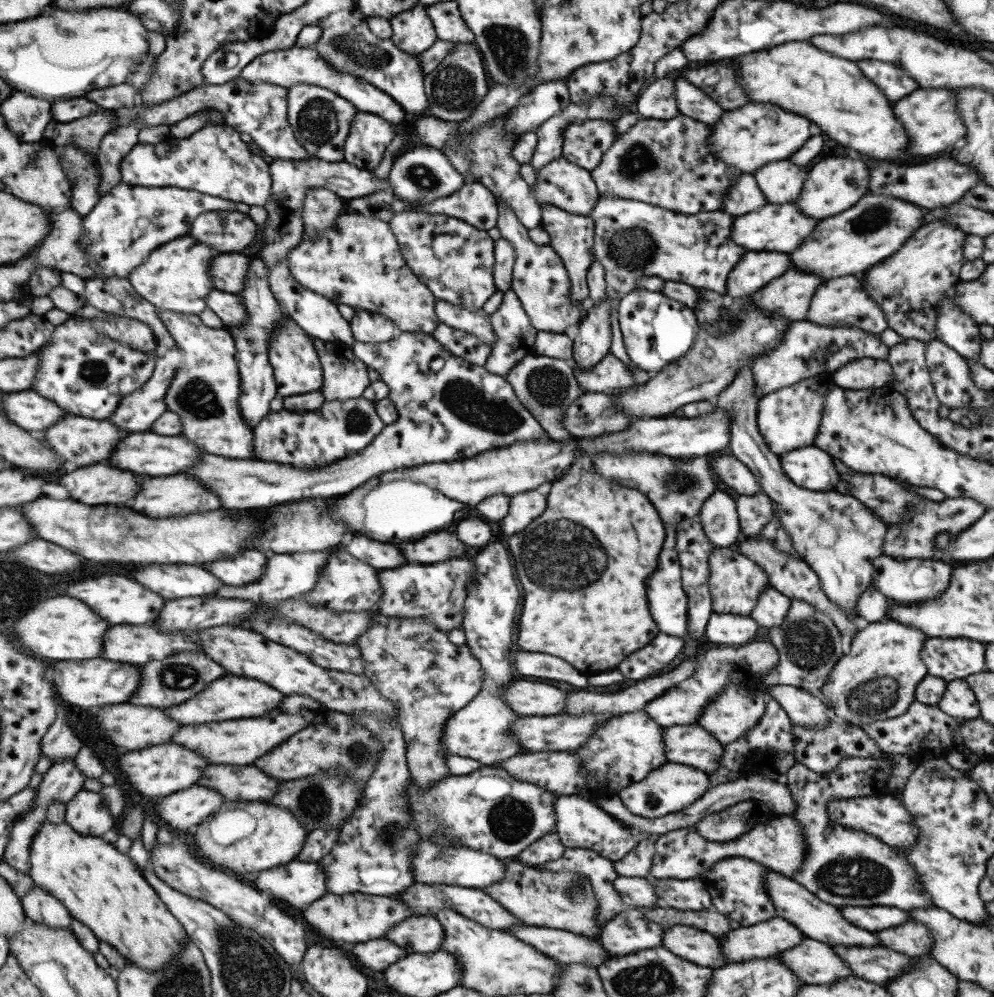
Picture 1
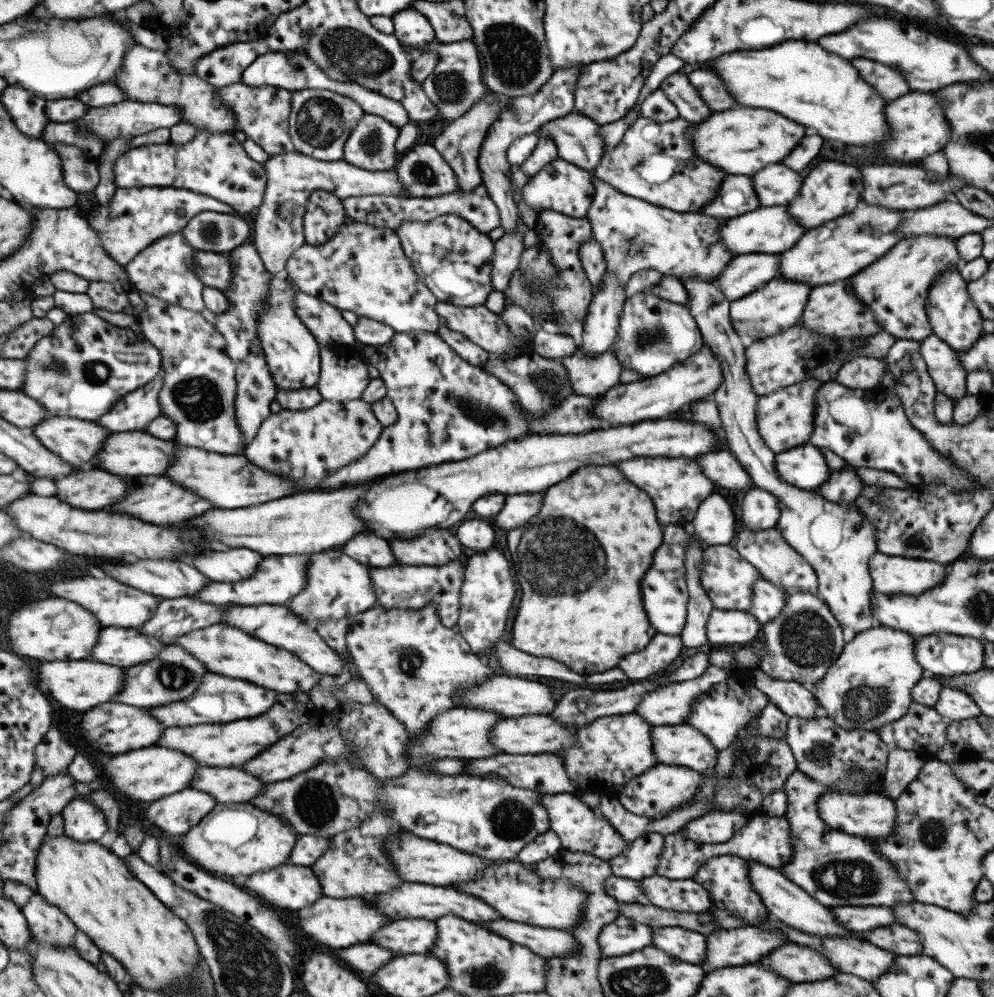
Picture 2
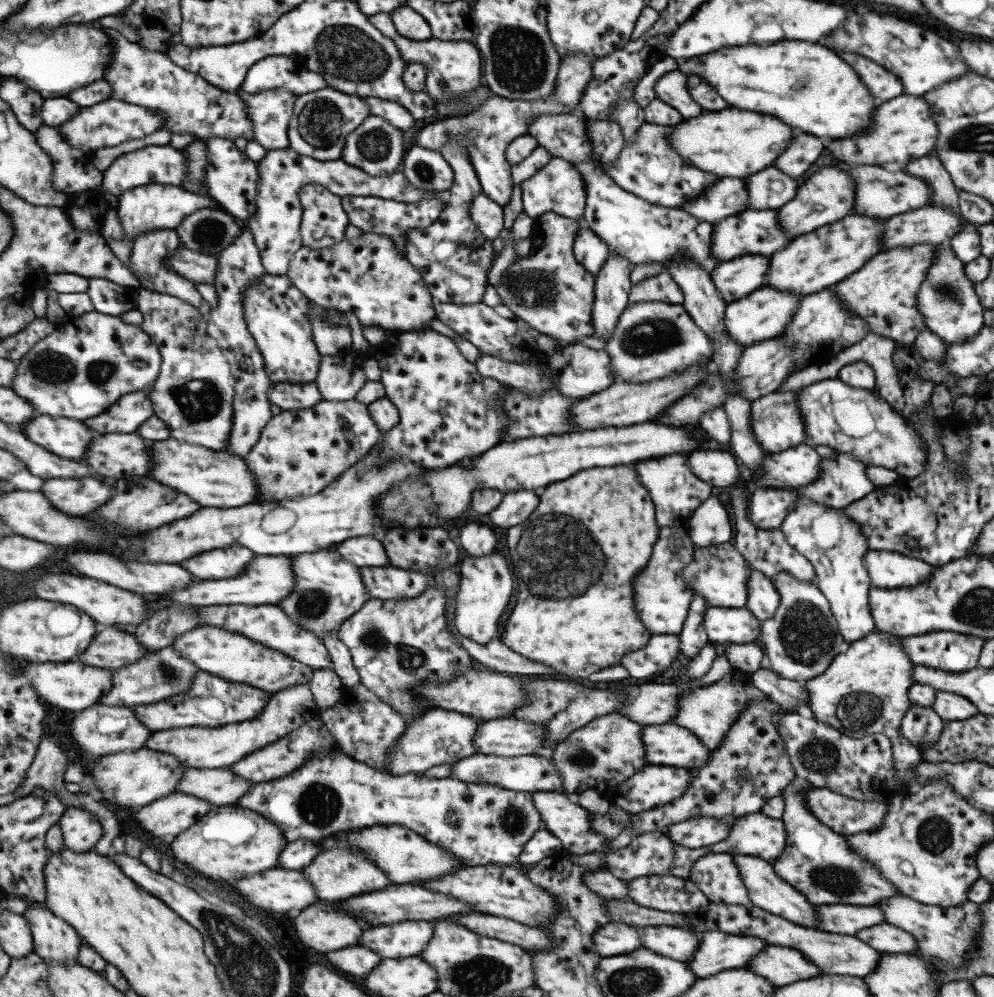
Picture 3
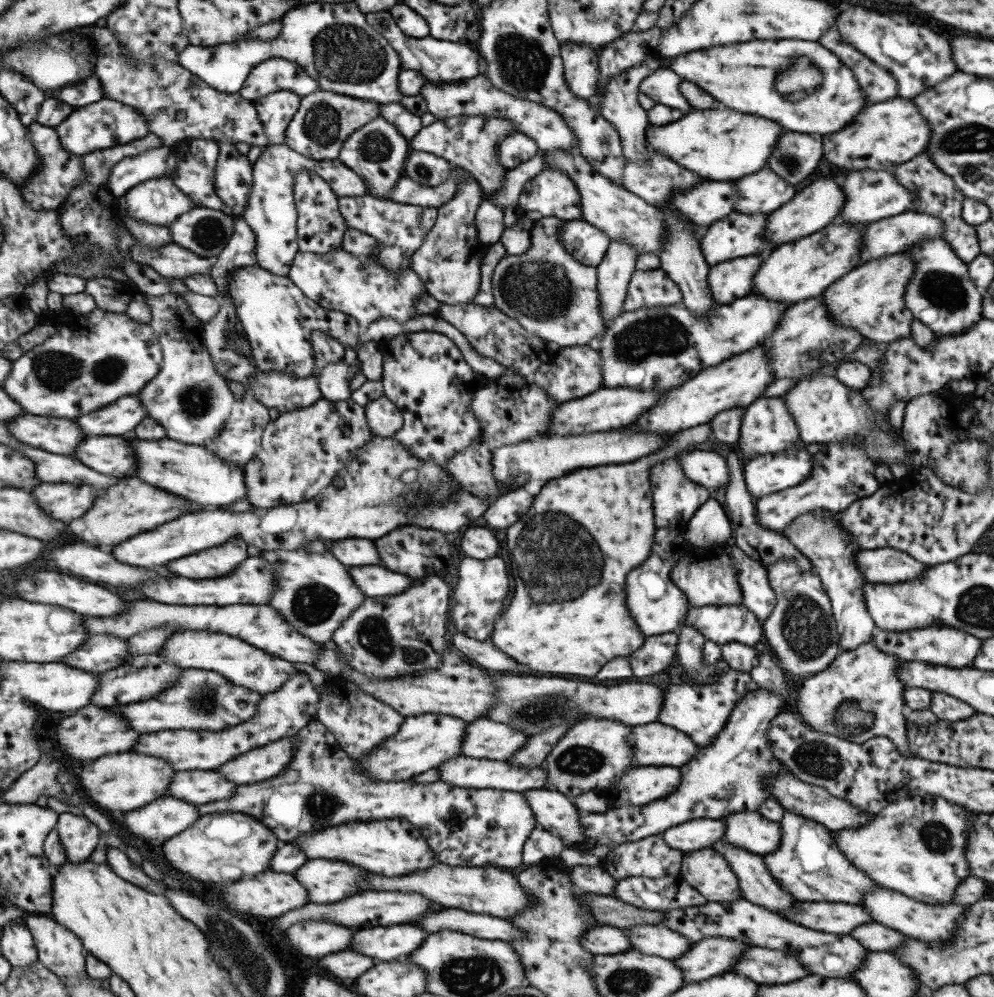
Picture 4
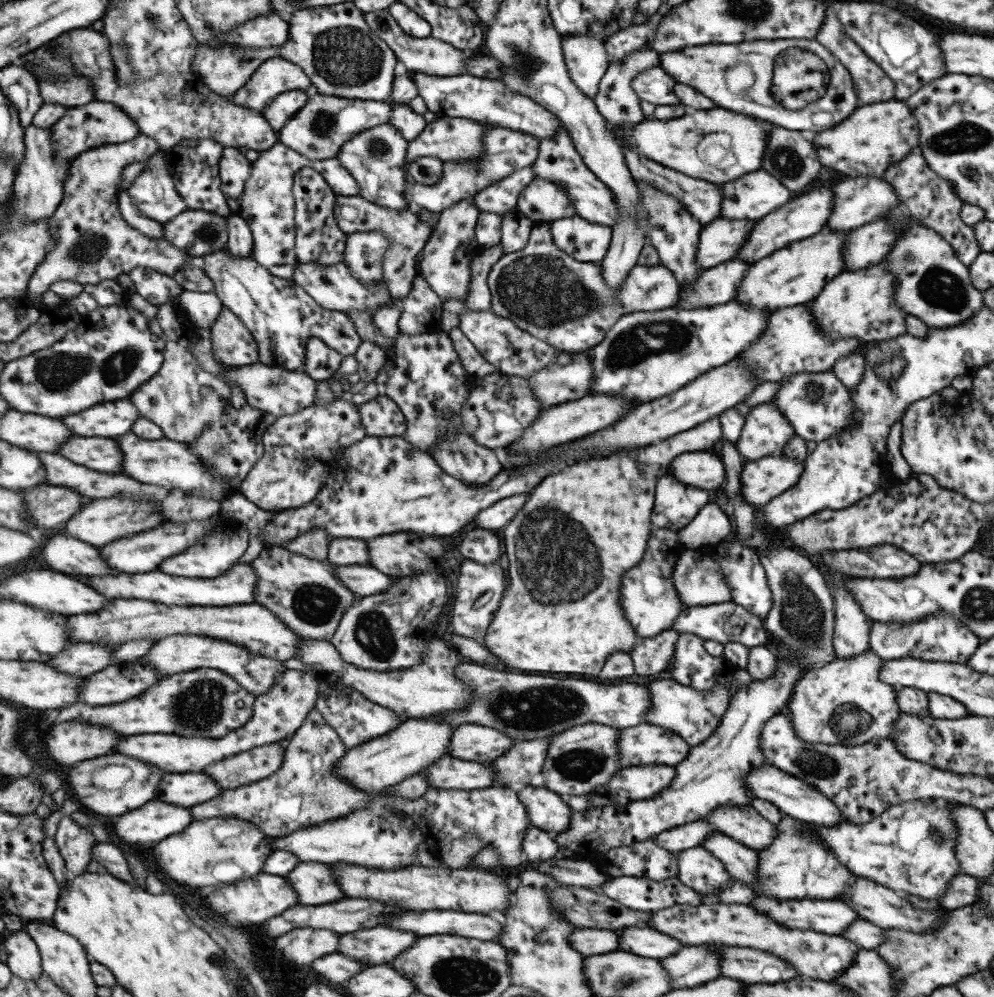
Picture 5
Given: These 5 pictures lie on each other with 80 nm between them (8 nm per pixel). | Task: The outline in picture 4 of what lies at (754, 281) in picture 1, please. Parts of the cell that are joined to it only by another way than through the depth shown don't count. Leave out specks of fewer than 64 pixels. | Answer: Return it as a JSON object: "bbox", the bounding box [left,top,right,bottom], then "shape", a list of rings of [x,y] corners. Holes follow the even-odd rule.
{"bbox":[706,254,763,305],"shape":[[[753,254],[710,266],[706,279],[712,299],[725,305],[747,296],[752,289],[753,275],[762,260],[763,255]]]}

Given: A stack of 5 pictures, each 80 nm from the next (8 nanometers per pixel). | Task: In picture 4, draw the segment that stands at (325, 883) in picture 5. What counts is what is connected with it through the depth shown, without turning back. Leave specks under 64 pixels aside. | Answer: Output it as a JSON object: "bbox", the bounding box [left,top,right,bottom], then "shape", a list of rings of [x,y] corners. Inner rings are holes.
{"bbox":[293,858,367,903],"shape":[[[317,858],[299,866],[293,877],[307,893],[307,903],[333,903],[359,893],[358,883],[367,876],[365,869],[345,861]]]}

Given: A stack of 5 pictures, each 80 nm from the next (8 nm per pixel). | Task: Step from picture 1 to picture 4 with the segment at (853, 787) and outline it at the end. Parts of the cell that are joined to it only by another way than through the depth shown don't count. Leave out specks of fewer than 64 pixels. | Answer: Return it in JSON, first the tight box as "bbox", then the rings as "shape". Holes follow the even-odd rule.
{"bbox":[762,811,879,902],"shape":[[[784,811],[778,822],[781,834],[777,850],[762,855],[771,878],[795,900],[801,902],[861,902],[863,894],[879,887],[869,876],[855,869],[837,849],[831,832],[813,820]]]}

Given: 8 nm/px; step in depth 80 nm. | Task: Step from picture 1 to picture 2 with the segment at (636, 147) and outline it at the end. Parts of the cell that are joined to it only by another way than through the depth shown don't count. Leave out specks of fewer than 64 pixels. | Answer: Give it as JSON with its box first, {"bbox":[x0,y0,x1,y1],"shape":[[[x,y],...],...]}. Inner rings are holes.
{"bbox":[593,116,729,212],"shape":[[[640,116],[627,127],[613,150],[602,154],[599,166],[593,170],[594,175],[621,194],[675,212],[698,212],[703,203],[715,198],[720,184],[729,174],[699,161],[699,156],[694,155],[688,140],[693,127],[694,123],[679,116],[665,122]]]}

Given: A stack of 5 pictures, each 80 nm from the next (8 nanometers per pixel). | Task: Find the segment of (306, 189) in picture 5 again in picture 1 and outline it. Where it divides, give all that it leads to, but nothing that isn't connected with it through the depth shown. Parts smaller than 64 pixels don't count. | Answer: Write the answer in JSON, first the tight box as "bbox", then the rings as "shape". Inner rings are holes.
{"bbox":[302,187,345,238],"shape":[[[323,187],[310,188],[302,200],[302,238],[316,238],[329,228],[345,209],[344,200]]]}

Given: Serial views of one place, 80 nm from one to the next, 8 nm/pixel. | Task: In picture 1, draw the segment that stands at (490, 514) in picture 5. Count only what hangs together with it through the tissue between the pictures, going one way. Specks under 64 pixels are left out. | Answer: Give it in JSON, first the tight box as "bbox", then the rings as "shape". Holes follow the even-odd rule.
{"bbox":[495,490,545,537],"shape":[[[535,490],[518,493],[509,498],[507,514],[501,518],[495,528],[505,537],[520,533],[533,518],[537,518],[545,510],[545,496],[541,496]]]}

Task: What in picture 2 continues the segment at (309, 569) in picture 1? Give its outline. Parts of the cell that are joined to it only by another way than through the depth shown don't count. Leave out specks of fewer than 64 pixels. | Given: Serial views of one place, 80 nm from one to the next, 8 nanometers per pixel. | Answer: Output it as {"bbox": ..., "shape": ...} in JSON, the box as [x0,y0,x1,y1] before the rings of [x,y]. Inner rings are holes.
{"bbox":[192,554,308,606],"shape":[[[308,554],[291,555],[269,555],[263,557],[257,564],[254,573],[247,578],[235,582],[213,582],[209,581],[203,588],[192,594],[199,602],[209,604],[233,604],[241,606],[253,605],[284,605],[295,596],[303,587],[306,581],[306,564]]]}

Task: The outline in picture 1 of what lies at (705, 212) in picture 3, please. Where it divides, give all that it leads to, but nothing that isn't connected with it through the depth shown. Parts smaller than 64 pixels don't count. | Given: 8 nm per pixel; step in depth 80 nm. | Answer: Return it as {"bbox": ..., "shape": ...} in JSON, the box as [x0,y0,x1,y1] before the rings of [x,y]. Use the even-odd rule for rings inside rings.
{"bbox":[718,173,767,217],"shape":[[[741,173],[727,189],[726,197],[718,210],[737,217],[761,208],[767,203],[754,177],[750,173]]]}

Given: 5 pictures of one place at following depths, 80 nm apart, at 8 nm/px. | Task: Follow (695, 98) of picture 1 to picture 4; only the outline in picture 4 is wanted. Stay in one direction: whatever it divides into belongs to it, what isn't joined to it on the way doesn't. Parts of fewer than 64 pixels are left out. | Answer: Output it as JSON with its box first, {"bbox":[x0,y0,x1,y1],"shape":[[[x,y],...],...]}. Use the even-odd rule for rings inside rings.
{"bbox":[638,67,694,115],"shape":[[[658,67],[639,83],[638,92],[651,97],[654,103],[680,110],[684,115],[694,108],[679,92],[678,86],[681,81],[682,78],[679,78],[671,69]]]}

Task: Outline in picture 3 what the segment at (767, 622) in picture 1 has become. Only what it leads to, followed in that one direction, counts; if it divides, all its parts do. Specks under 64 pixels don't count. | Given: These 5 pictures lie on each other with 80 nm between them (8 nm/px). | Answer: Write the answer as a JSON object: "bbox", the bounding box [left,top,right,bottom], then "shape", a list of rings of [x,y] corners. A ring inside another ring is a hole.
{"bbox":[745,568,780,620],"shape":[[[750,568],[746,580],[746,603],[745,608],[758,620],[770,619],[779,606],[780,596],[772,586],[772,580],[763,573]]]}

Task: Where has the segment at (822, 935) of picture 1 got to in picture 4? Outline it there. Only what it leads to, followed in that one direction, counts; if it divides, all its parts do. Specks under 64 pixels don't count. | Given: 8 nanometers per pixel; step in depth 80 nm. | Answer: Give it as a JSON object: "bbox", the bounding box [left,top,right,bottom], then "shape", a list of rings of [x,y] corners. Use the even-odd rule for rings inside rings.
{"bbox":[710,837,795,914],"shape":[[[725,837],[715,840],[710,848],[715,853],[721,854],[721,857],[725,859],[727,865],[731,867],[731,873],[737,877],[738,888],[742,894],[742,899],[777,914],[791,912],[791,910],[795,908],[795,899],[787,893],[787,890],[779,886],[779,884],[771,878],[771,875],[769,875],[767,871],[767,866],[763,863],[762,855],[747,853],[747,850],[735,848],[735,846],[727,844]]]}

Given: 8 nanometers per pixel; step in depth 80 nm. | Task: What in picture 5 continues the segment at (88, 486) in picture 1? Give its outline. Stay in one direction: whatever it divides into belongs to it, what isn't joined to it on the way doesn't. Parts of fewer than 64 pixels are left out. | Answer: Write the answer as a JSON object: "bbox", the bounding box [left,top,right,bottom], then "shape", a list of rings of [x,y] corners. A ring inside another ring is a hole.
{"bbox":[23,484,92,528],"shape":[[[42,484],[23,492],[26,496],[26,510],[34,524],[41,528],[55,528],[61,522],[69,522],[83,505],[92,500],[63,486]]]}

